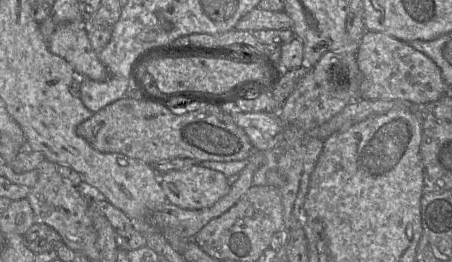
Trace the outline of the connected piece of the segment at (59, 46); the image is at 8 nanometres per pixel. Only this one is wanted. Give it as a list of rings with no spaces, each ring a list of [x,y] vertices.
[[[67,23],[57,26],[47,45],[53,54],[68,61],[79,77],[94,81],[105,81],[109,77],[109,71],[93,49],[84,25]]]

